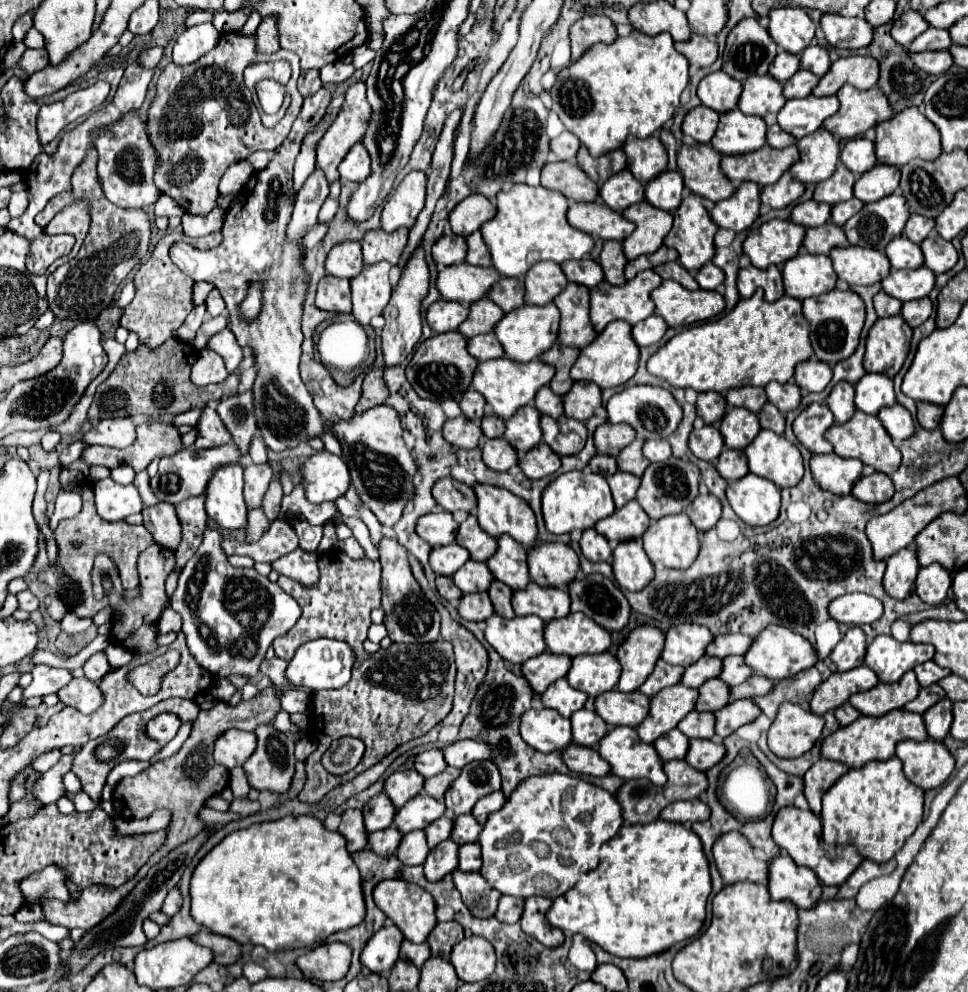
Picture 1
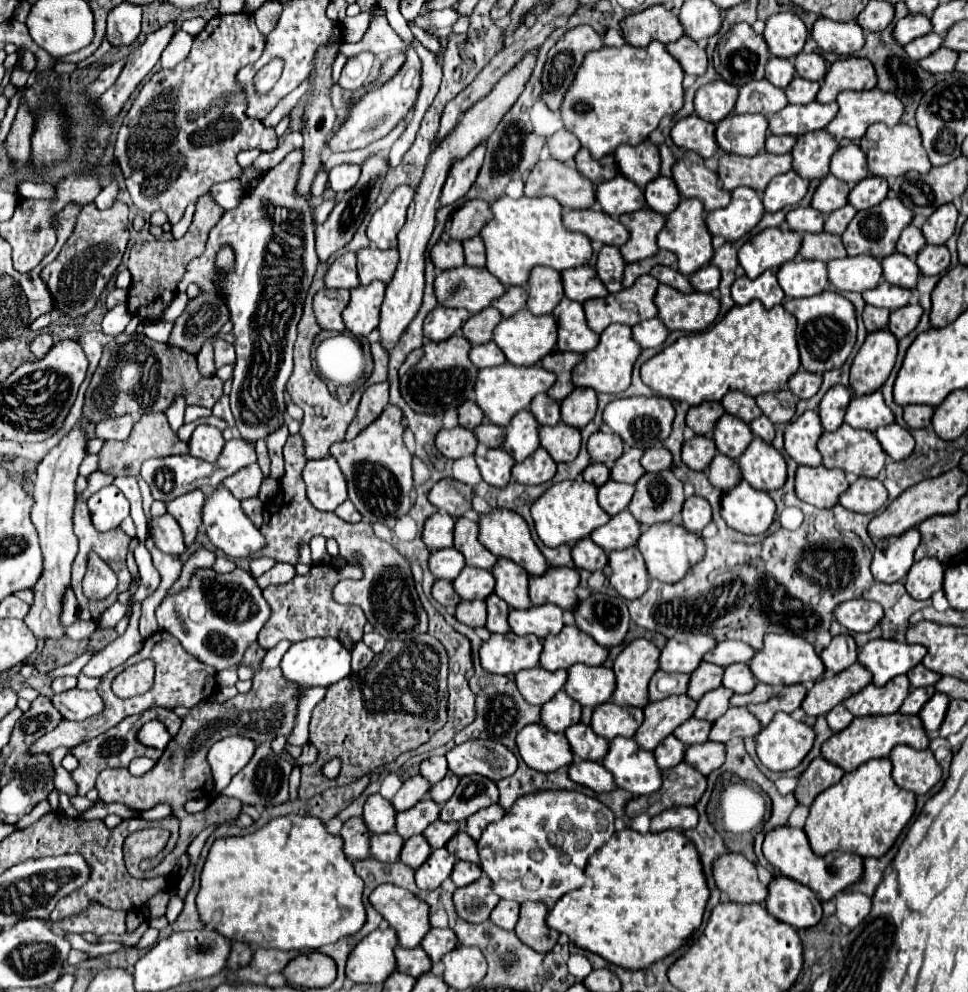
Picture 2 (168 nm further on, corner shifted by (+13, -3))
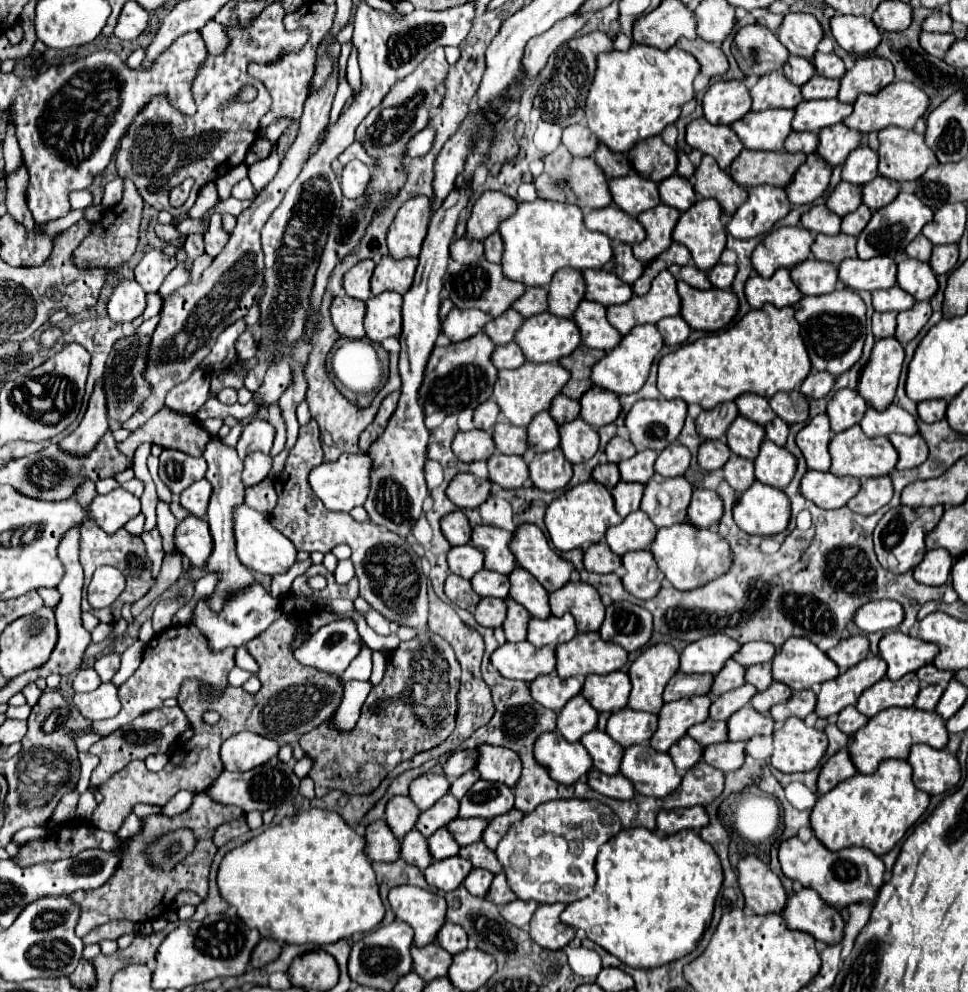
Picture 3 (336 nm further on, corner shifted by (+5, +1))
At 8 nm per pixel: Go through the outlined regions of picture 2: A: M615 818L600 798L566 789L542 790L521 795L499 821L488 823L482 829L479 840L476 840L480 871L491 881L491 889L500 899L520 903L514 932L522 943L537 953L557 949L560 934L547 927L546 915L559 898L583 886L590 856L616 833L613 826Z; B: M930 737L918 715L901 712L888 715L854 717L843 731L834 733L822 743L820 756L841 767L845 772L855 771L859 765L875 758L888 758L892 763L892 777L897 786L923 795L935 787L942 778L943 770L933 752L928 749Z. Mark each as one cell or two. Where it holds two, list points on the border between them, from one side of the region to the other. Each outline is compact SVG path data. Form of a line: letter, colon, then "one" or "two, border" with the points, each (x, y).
A: two, border (520, 904), (526, 901), (539, 901), (549, 908)
B: two, border (927, 749), (897, 744), (889, 752), (888, 757)

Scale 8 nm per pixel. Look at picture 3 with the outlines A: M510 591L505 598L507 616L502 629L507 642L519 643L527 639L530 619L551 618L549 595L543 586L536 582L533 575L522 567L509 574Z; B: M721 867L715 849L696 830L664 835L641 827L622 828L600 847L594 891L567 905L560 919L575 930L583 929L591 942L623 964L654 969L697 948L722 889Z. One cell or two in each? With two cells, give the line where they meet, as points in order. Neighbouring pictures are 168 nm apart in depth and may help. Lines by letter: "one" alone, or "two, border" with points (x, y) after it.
A: two, border (508, 597), (518, 602), (532, 616)
B: one

